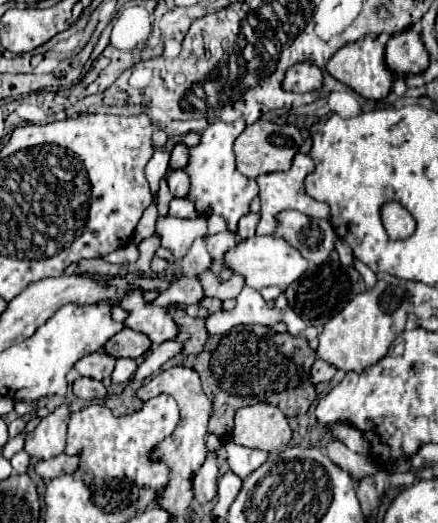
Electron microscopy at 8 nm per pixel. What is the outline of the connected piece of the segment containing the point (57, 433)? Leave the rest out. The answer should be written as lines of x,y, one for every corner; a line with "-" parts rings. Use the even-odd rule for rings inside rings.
62,405
44,417
38,427
26,435
26,453
34,459
50,459
64,453
66,429
68,429
68,407

